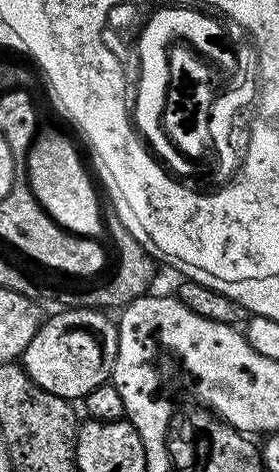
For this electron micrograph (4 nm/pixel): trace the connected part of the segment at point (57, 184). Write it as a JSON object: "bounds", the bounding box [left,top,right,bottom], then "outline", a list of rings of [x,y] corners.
{"bounds":[25,132,103,236],"outline":[[[51,132],[38,133],[27,156],[25,173],[35,199],[59,226],[84,236],[100,233],[103,225],[95,188],[76,148],[65,137]]]}

